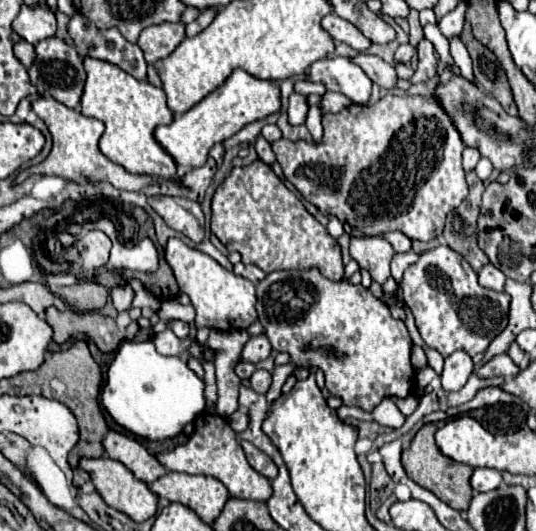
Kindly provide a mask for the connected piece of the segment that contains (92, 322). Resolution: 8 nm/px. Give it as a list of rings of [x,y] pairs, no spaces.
[[[50,307],[46,309],[46,323],[54,329],[52,339],[56,343],[64,343],[72,335],[84,333],[98,345],[100,351],[110,353],[124,341],[124,335],[120,333],[116,321],[100,313],[76,313],[72,309],[58,311],[56,307]]]

